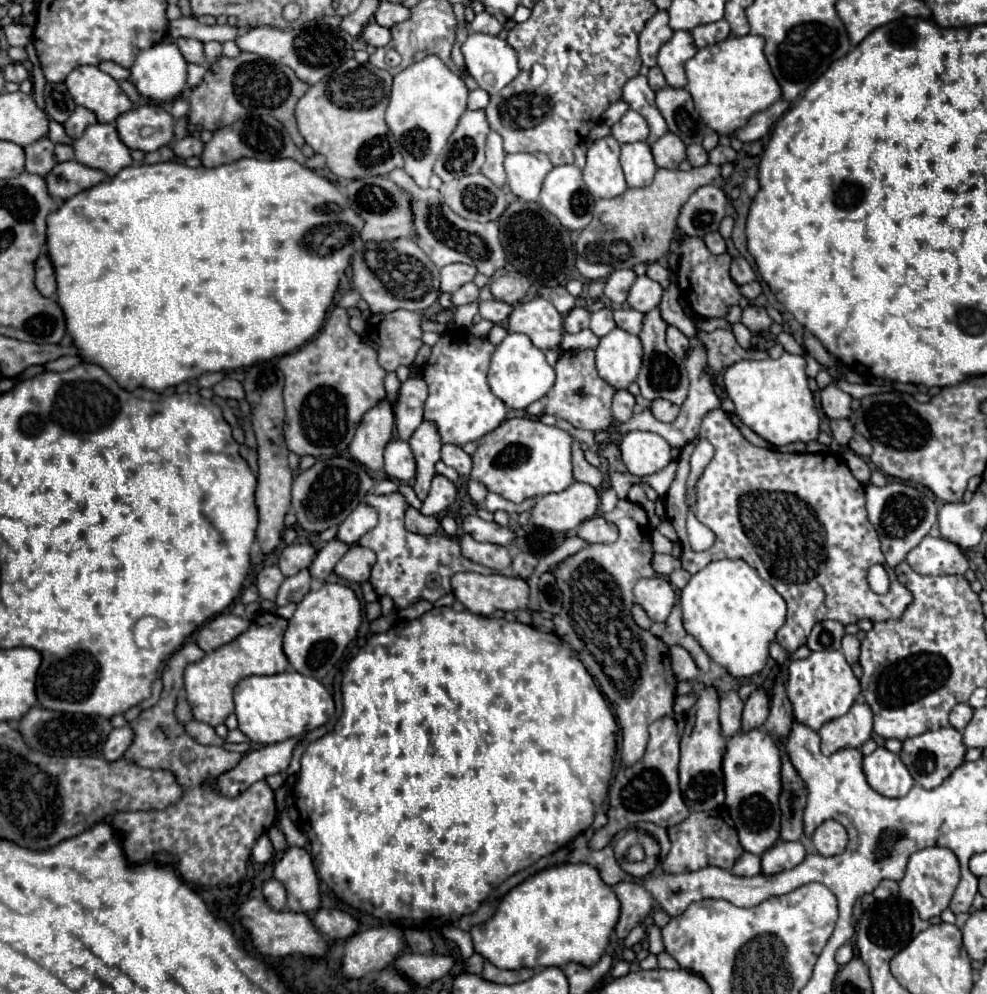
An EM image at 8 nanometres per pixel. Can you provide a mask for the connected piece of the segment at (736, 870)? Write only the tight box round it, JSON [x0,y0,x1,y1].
[732,852,762,876]

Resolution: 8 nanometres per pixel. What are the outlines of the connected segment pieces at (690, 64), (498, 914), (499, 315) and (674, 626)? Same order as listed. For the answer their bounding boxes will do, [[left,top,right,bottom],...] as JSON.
[[686,34,782,134],[470,864,620,970],[478,300,512,324],[662,604,710,672]]

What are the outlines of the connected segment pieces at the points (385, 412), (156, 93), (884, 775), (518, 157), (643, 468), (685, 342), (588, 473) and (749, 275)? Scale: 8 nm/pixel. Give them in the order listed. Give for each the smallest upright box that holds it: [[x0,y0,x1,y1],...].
[[350,402,394,470],[130,42,188,102],[862,748,914,798],[504,154,552,202],[620,432,672,476],[666,326,690,358],[572,440,602,488],[730,256,756,286]]

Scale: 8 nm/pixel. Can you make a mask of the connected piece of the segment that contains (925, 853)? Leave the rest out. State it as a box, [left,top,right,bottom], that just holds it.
[900,846,960,920]

